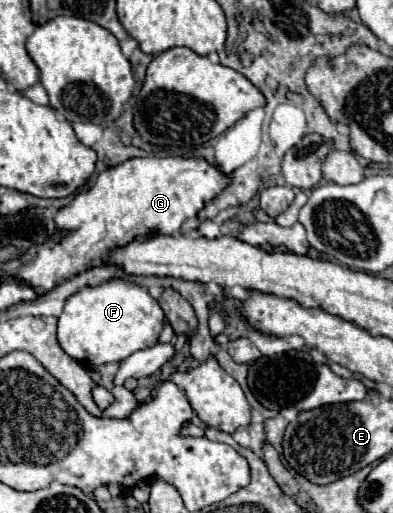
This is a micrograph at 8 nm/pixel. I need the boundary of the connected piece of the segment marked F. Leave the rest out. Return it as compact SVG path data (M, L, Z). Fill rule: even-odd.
M111 280L101 286L89 286L67 298L57 322L57 340L65 354L83 366L121 362L135 350L151 348L165 326L163 310L147 290L123 280Z

